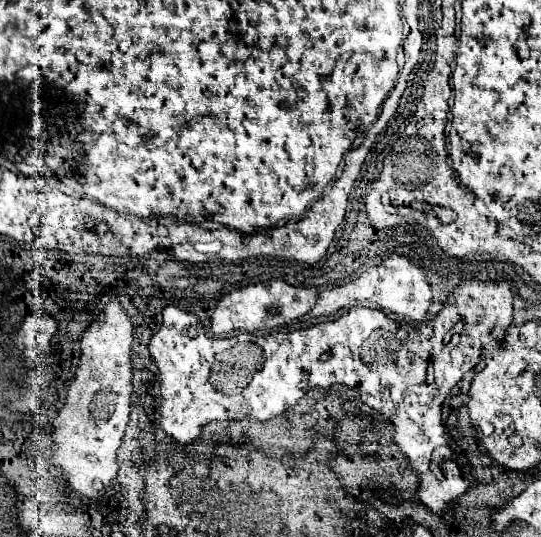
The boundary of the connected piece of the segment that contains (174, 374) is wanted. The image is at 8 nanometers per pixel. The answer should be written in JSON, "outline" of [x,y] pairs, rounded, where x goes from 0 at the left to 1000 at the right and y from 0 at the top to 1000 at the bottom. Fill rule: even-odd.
{"outline":[[[863,514],[863,518],[856,518],[856,525],[848,529],[848,533],[841,533],[841,540],[826,551],[826,559],[819,562],[819,574],[797,592],[797,596],[789,596],[789,600],[782,600],[782,607],[767,607],[767,611],[752,611],[752,603],[749,600],[734,600],[734,596],[726,596],[726,592],[719,592],[712,581],[704,581],[704,577],[689,577],[689,574],[675,574],[675,570],[652,570],[645,581],[638,581],[634,588],[627,588],[627,592],[619,592],[619,596],[604,596],[604,600],[593,600],[593,603],[582,603],[582,607],[571,607],[571,611],[560,611],[560,615],[545,615],[545,618],[508,618],[508,622],[497,622],[497,626],[464,626],[464,622],[442,622],[442,626],[434,626],[434,629],[386,629],[386,626],[379,626],[379,622],[349,622],[349,615],[357,611],[357,607],[364,607],[368,603],[368,592],[360,588],[360,585],[353,585],[353,581],[342,581],[342,577],[331,577],[327,570],[309,570],[305,577],[301,577],[301,603],[298,603],[298,611],[294,611],[294,618],[279,629],[279,637],[275,637],[275,655],[279,655],[279,667],[290,674],[290,682],[294,682],[294,700],[298,700],[298,797],[309,804],[309,808],[316,808],[327,823],[335,823],[335,827],[346,827],[346,823],[357,823],[364,812],[368,812],[368,804],[372,804],[372,793],[379,793],[383,786],[394,786],[394,782],[442,782],[442,778],[453,778],[453,775],[464,775],[464,778],[508,778],[508,775],[516,775],[516,771],[523,771],[530,760],[542,760],[542,756],[549,756],[549,749],[575,726],[575,723],[582,723],[582,719],[590,719],[590,723],[612,723],[616,715],[630,715],[630,719],[638,719],[638,723],[645,723],[645,726],[656,726],[660,734],[664,734],[664,741],[667,741],[667,749],[671,752],[678,752],[682,760],[689,760],[689,764],[697,764],[701,771],[708,771],[712,778],[719,778],[726,790],[730,790],[730,827],[741,834],[741,842],[745,845],[752,845],[752,853],[756,853],[756,860],[763,864],[763,872],[774,879],[774,898],[778,898],[778,905],[774,905],[774,912],[771,912],[771,924],[778,927],[778,935],[782,939],[789,939],[800,953],[808,953],[808,957],[823,957],[823,961],[834,961],[826,950],[830,950],[830,935],[834,931],[841,931],[848,920],[856,920],[863,909],[871,909],[871,898],[878,898],[874,890],[871,890],[871,868],[878,868],[878,864],[871,864],[871,857],[867,857],[867,849],[885,849],[885,842],[889,842],[889,834],[893,834],[893,842],[896,842],[896,857],[900,857],[900,864],[893,868],[893,875],[915,875],[919,872],[919,862],[911,857],[900,836],[896,834],[895,827],[885,819],[884,810],[896,810],[904,812],[915,801],[915,793],[908,790],[908,786],[900,786],[900,782],[885,782],[882,791],[874,788],[878,793],[878,823],[882,823],[882,842],[867,842],[867,838],[860,838],[860,819],[871,819],[867,812],[860,816],[860,808],[845,808],[845,764],[819,764],[819,745],[823,745],[823,737],[834,737],[834,734],[841,734],[856,715],[860,715],[860,704],[871,704],[871,711],[878,702],[878,689],[889,682],[889,670],[893,670],[893,652],[900,648],[900,644],[911,644],[911,641],[919,641],[919,635],[911,629],[930,629],[933,626],[933,615],[937,615],[937,607],[946,607],[948,603],[956,603],[956,598],[948,596],[948,540],[945,540],[945,529],[933,521],[933,518],[915,518],[915,521],[889,521],[889,518],[878,518],[878,514]],[[821,778],[826,778],[826,810],[832,810],[834,827],[839,829],[837,836],[841,836],[843,844],[837,844],[835,855],[848,866],[852,872],[848,879],[848,872],[845,872],[845,864],[841,860],[823,860],[819,864],[819,886],[815,890],[808,890],[800,879],[797,879],[797,845],[800,845],[800,838],[804,834],[811,834],[811,831],[819,831],[826,827],[824,819],[824,806],[823,806],[823,793],[819,791]]]}

